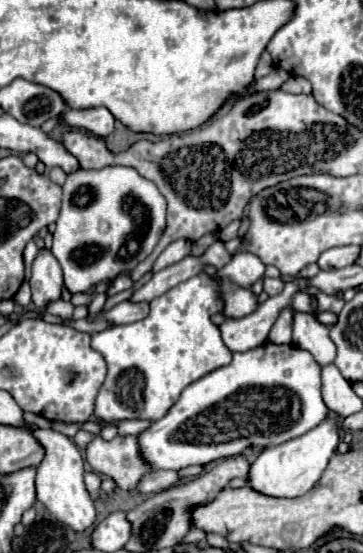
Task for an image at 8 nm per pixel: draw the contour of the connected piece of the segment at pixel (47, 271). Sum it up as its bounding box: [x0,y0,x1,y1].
[30,249,64,309]

